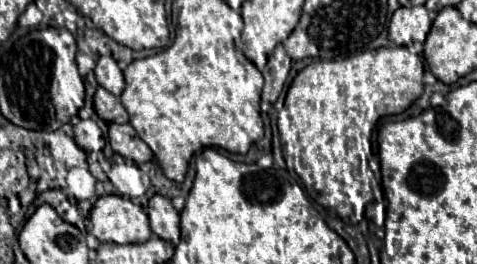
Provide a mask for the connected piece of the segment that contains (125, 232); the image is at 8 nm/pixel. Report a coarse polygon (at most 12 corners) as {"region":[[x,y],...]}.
{"region":[[101,196],[89,214],[101,242],[151,238],[145,210],[123,196]]}

